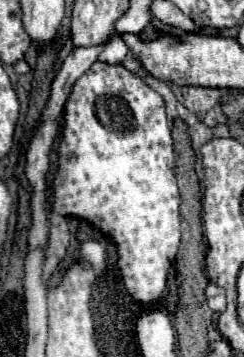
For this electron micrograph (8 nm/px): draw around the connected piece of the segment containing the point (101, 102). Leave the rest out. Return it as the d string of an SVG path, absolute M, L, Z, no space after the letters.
M95 62L89 72L85 72L73 86L67 104L65 104L65 130L63 130L63 140L59 144L59 174L55 178L55 202L53 202L53 210L57 214L63 216L77 216L77 218L85 218L87 222L95 224L101 232L105 232L107 236L113 238L113 242L117 244L117 266L123 278L123 284L127 288L127 292L143 304L155 303L166 291L167 274L169 268L175 260L177 248L179 248L179 190L177 190L177 180L175 180L175 152L173 152L173 140L171 140L171 128L169 128L169 120L165 114L165 102L163 98L151 90L143 80L139 80L137 76L133 76L133 72L129 72L127 68L123 68L121 64L105 64L105 62Z

